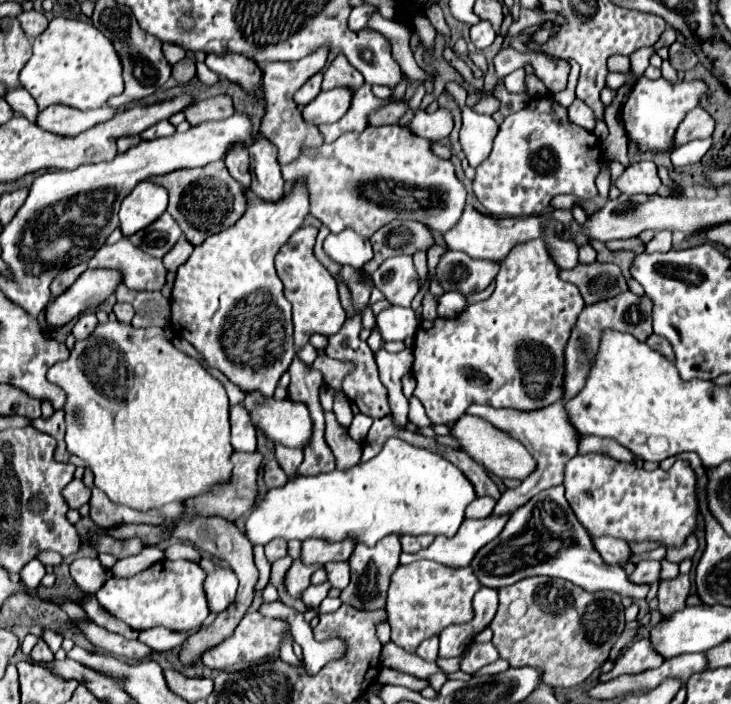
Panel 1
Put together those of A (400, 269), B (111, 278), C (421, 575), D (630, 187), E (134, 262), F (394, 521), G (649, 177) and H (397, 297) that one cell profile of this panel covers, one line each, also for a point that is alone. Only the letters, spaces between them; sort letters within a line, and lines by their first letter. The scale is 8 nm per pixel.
A H
B
C
D G
E
F

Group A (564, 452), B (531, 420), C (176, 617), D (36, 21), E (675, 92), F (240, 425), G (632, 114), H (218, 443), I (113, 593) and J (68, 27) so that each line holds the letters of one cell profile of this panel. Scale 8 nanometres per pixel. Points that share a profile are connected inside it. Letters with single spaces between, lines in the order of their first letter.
A B
C I
D
E G
F
H
J

